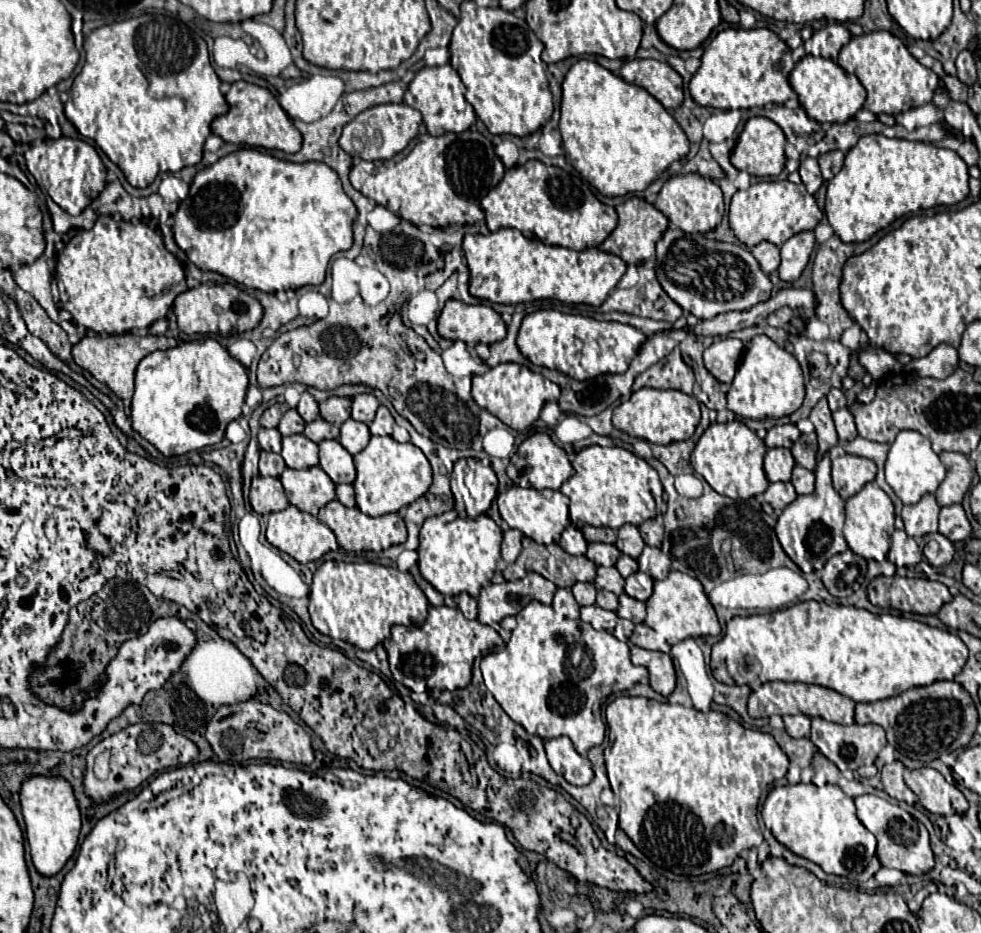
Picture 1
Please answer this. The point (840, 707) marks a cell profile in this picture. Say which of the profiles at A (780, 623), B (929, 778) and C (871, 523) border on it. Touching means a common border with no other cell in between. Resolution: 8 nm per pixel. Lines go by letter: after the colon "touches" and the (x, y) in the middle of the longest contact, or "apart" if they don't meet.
A: touches (813, 684)
B: apart
C: apart

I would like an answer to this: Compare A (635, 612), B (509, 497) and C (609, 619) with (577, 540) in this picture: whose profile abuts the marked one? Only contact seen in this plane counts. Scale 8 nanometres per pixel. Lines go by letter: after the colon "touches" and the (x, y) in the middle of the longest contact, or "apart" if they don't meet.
A: apart
B: touches (562, 532)
C: apart

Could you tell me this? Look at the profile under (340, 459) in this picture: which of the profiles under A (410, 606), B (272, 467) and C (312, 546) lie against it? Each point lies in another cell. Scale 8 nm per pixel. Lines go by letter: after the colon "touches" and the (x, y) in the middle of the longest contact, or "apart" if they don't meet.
A: apart
B: apart
C: apart

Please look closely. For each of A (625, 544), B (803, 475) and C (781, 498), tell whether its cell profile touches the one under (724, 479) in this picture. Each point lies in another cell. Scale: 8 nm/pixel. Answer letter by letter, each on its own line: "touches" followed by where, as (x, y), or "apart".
A: apart
B: apart
C: touches (765, 489)

